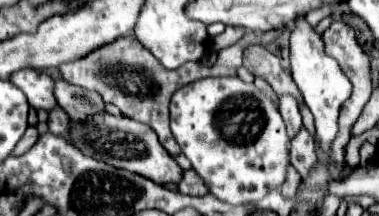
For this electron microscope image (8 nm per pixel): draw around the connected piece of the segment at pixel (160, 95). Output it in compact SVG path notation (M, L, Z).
M266 32L262 36L256 34L246 34L246 42L240 40L234 46L226 48L220 54L220 60L214 66L202 66L200 62L188 62L188 66L180 66L180 70L164 70L164 66L160 66L160 62L156 62L154 54L150 50L144 50L144 46L140 46L140 42L136 42L136 38L124 36L120 40L114 40L108 46L102 46L94 52L90 52L88 56L76 60L76 62L68 62L60 66L60 72L64 76L66 82L88 88L88 90L96 90L100 92L100 96L104 98L106 104L114 104L118 106L128 118L138 120L142 124L148 124L160 138L160 144L172 154L180 154L180 146L176 146L176 140L170 132L170 114L168 114L168 104L172 94L182 88L184 84L190 84L194 80L200 78L208 78L208 76L236 76L236 70L240 68L242 62L242 50L246 44L264 44L270 42L276 36L274 32Z

